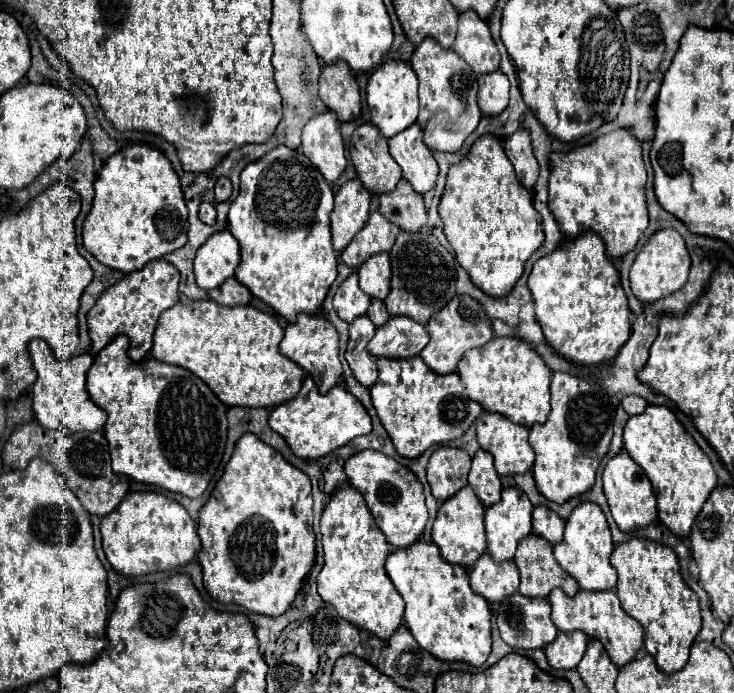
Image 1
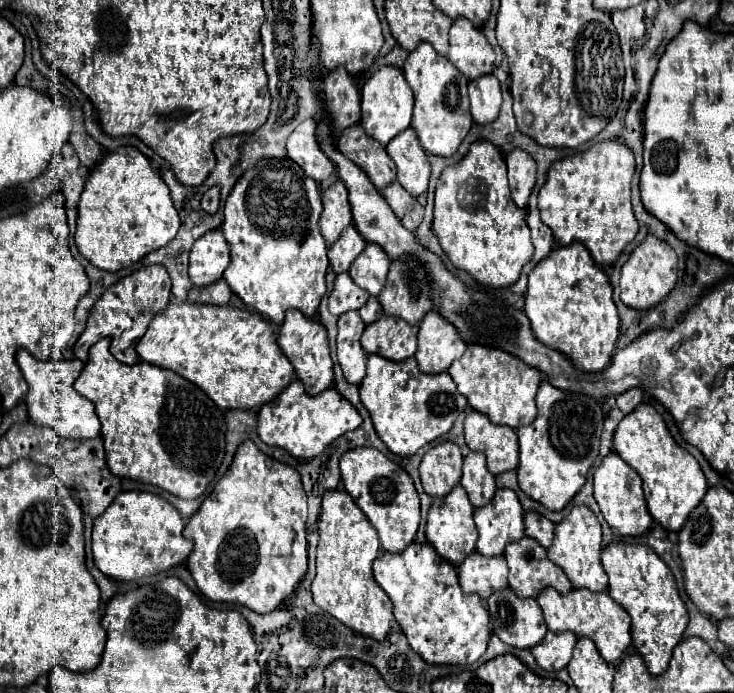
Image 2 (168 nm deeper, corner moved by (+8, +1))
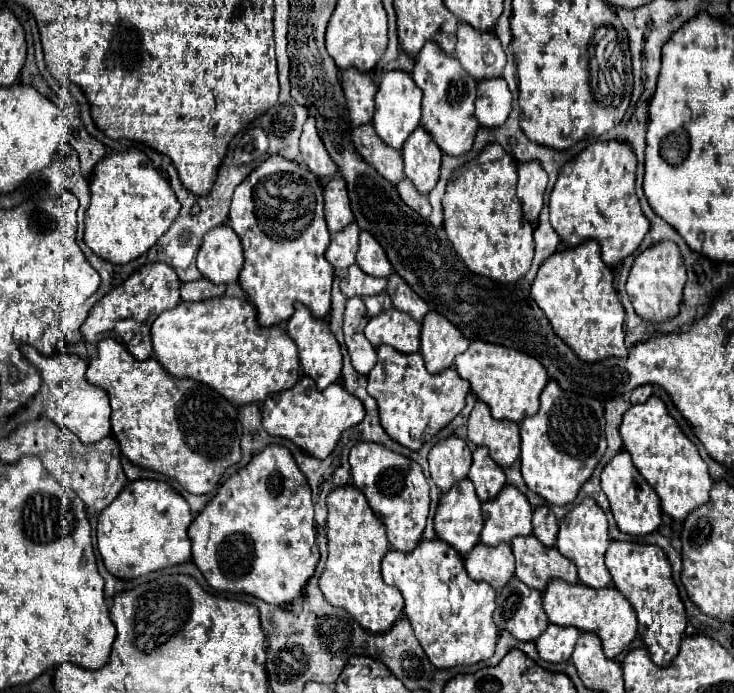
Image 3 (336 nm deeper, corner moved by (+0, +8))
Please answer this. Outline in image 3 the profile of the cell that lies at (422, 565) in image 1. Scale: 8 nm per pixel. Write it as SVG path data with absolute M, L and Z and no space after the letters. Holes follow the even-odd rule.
M421 540L415 550L389 550L381 562L383 580L397 586L405 598L405 616L431 664L439 670L471 666L495 652L499 630L493 622L495 590L467 576L463 558L443 540Z

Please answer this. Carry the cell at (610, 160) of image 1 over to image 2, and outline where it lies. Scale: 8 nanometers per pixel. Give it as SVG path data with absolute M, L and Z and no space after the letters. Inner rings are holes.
M619 139L601 141L583 153L555 161L539 191L541 221L563 245L583 243L597 265L611 265L639 229L631 207L633 173L633 151Z

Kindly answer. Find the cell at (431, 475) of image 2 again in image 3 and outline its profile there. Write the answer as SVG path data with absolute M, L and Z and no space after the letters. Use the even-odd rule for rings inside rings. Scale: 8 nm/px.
M457 436L437 442L429 452L429 472L441 492L447 492L455 482L467 478L469 466L471 448Z

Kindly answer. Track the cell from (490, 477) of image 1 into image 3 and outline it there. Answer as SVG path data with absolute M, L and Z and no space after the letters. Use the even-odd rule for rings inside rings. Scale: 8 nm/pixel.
M485 446L475 448L473 452L473 464L469 470L469 480L475 486L475 492L481 502L487 502L499 494L499 490L505 486L505 474L499 464L493 462L489 456L489 450Z

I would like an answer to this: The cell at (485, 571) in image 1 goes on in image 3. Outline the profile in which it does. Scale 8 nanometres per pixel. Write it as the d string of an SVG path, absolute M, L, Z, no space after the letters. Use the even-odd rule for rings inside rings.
M479 542L471 554L465 556L465 570L471 580L489 582L495 590L503 588L515 570L515 558L511 546L507 542L497 546L485 546Z

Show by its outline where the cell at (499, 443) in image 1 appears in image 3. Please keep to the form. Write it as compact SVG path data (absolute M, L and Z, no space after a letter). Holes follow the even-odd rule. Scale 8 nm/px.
M481 400L475 404L469 416L467 436L475 446L487 446L491 458L503 468L511 466L519 458L519 424L509 420L495 420L489 412L489 406Z

